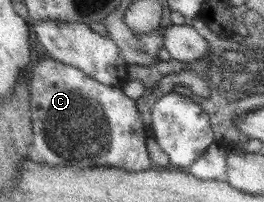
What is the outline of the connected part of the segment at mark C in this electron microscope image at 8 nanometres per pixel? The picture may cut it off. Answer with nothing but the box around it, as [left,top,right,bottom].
[29,57,150,172]

